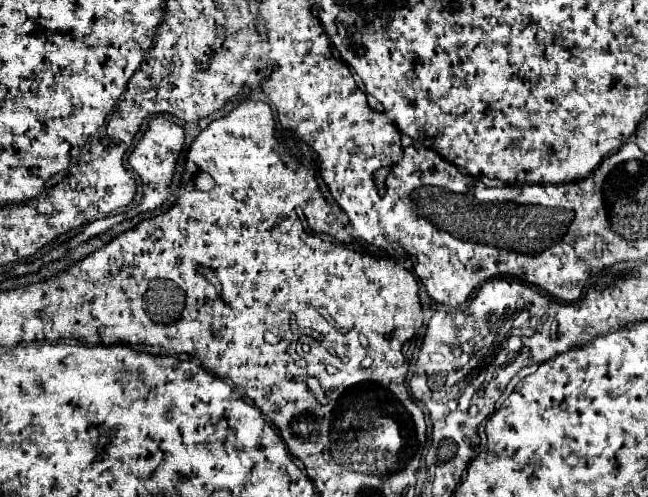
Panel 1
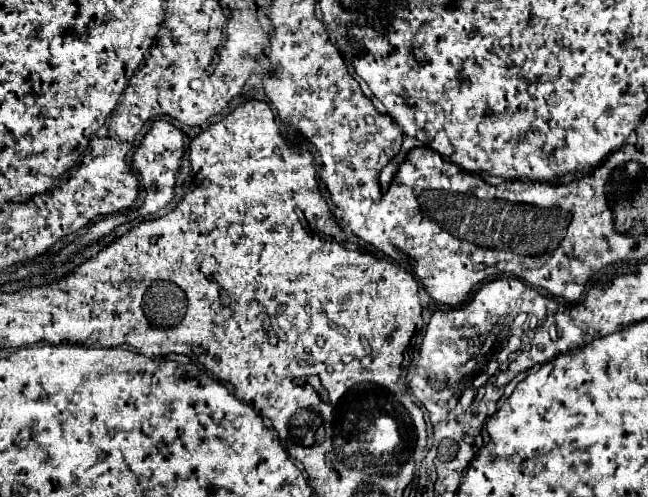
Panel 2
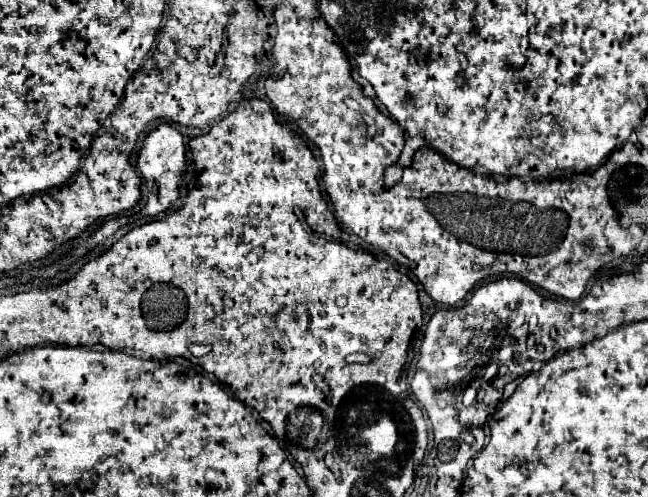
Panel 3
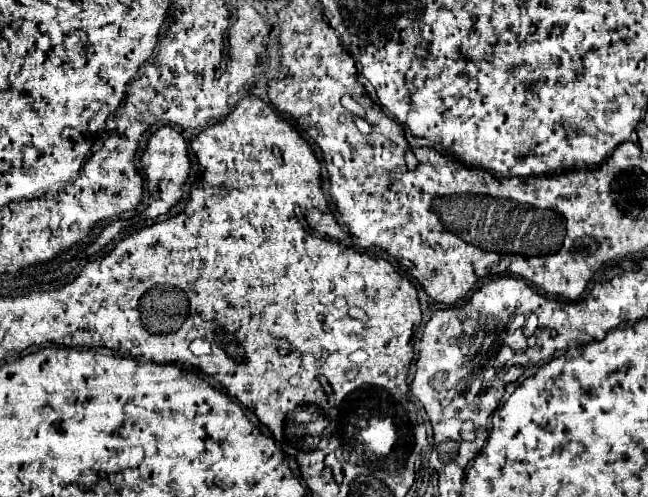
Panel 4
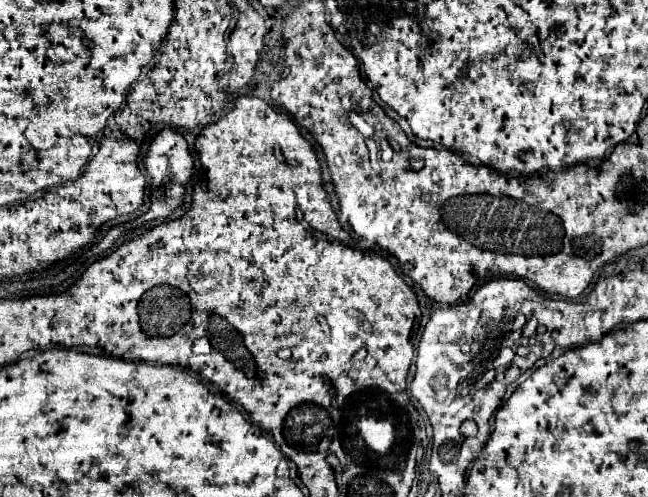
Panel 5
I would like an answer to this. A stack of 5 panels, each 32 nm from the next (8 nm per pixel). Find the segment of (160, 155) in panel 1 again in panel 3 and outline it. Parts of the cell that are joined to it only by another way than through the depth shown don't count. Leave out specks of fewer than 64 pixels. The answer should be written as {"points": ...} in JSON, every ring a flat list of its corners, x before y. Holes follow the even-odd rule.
{"points":[[160,124,156,130,152,130,138,154,138,170,148,188,148,204,142,208,140,214,156,216,160,212,166,212,180,196,180,180,186,172,186,144,182,134,170,124]]}

